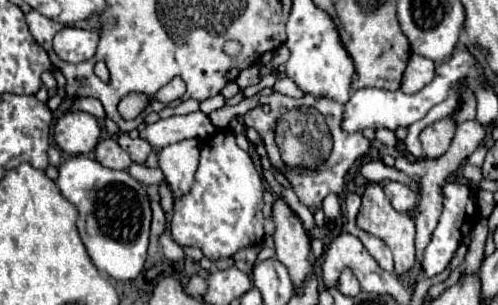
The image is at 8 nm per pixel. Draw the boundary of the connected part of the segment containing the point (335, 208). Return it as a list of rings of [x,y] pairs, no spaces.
[[[328,195],[328,197],[324,199],[322,209],[324,209],[324,213],[326,213],[326,217],[328,217],[330,221],[336,221],[336,217],[338,217],[338,213],[340,213],[338,197],[336,197],[336,195]]]

